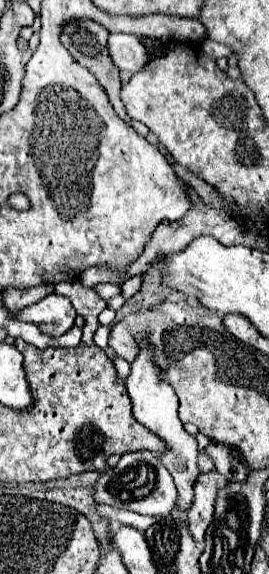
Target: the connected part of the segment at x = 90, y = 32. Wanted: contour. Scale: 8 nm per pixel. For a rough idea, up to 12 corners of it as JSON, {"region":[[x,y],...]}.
{"region":[[95,21],[69,23],[63,45],[105,89],[111,107],[121,103],[121,77],[109,55],[109,31]]}

